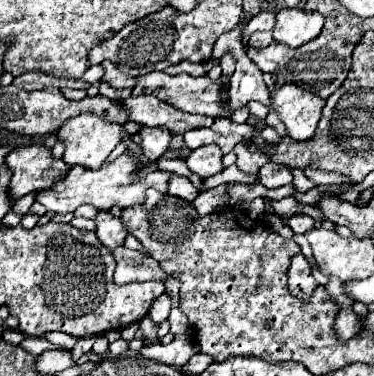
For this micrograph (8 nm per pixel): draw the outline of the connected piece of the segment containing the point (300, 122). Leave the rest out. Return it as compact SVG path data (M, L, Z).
M284 84L270 94L270 108L278 114L292 140L312 138L324 100L294 84Z

